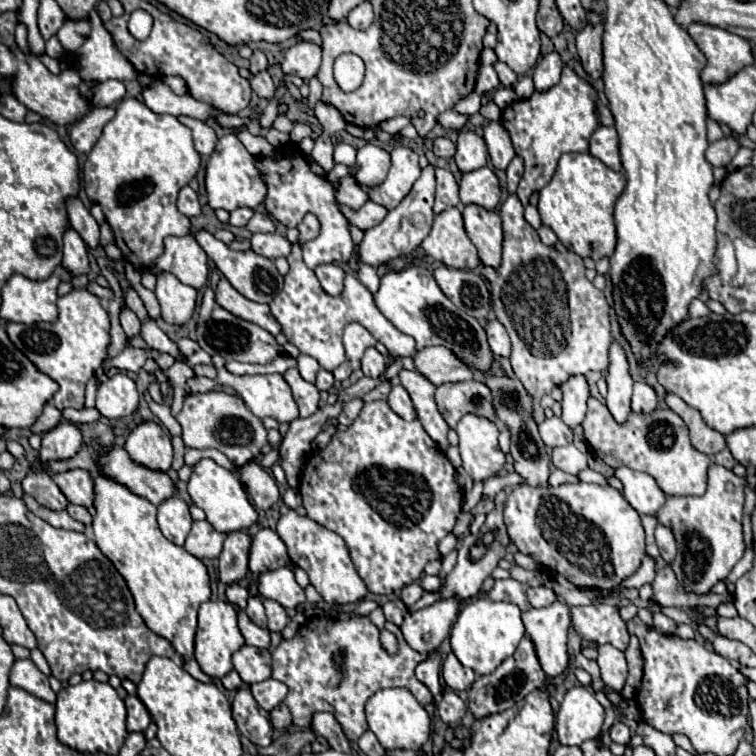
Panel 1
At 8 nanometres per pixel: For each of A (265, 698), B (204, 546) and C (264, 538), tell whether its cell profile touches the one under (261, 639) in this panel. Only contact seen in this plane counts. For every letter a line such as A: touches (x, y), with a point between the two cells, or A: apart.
A: apart
B: apart
C: apart

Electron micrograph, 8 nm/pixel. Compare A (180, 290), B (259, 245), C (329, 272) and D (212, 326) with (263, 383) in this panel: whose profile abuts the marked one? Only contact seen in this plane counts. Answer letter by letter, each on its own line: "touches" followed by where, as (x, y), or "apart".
A: apart
B: apart
C: apart
D: touches (219, 357)

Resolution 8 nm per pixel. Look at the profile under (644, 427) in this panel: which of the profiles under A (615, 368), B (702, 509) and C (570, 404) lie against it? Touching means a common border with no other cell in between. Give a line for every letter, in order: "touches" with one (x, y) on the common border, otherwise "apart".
A: touches (613, 416)
B: touches (695, 495)
C: touches (586, 409)

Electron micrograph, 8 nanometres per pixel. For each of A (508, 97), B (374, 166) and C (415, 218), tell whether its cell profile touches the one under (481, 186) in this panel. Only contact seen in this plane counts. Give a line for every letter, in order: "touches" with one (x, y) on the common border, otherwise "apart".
A: apart
B: apart
C: apart

